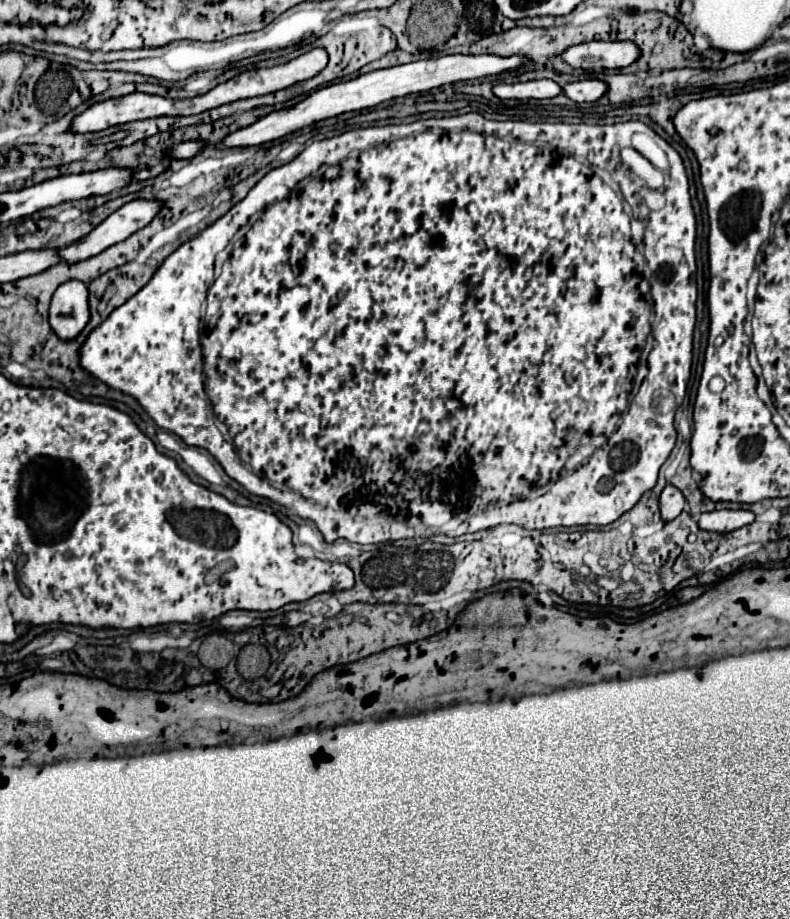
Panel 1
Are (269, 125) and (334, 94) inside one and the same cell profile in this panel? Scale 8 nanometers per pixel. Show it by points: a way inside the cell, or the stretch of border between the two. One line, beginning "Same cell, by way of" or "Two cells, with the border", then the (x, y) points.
Same cell, by way of (299, 116)

